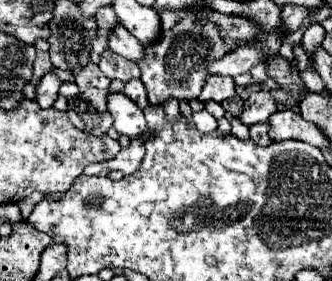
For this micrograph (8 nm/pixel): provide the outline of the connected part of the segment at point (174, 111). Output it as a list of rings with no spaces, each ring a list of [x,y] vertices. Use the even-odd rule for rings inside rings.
[[[169,98],[164,103],[163,108],[168,120],[174,124],[180,114],[179,101],[175,98]]]

